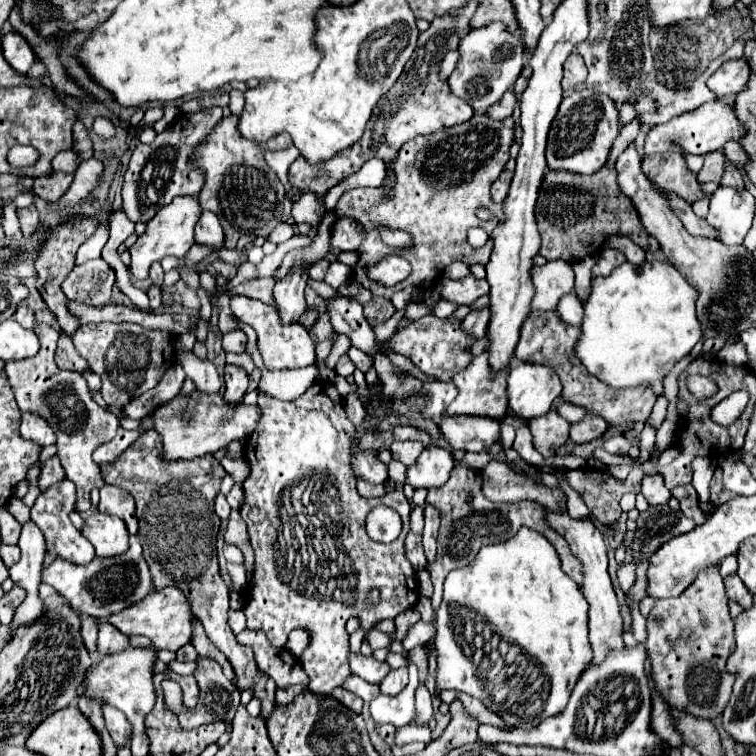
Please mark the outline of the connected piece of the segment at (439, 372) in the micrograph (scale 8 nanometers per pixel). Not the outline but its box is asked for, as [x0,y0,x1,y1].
[385,315,477,381]

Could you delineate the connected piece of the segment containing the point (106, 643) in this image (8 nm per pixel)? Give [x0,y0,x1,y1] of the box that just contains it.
[99,621,129,653]

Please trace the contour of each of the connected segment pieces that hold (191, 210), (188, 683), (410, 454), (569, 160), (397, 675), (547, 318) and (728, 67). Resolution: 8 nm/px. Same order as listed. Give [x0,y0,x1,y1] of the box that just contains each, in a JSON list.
[[129,195,201,279],[155,671,199,707],[391,441,423,467],[547,89,621,175],[381,669,407,695],[515,311,653,427],[707,59,749,97]]

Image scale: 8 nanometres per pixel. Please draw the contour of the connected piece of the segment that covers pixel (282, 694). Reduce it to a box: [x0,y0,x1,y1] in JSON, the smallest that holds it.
[277,687,305,705]

